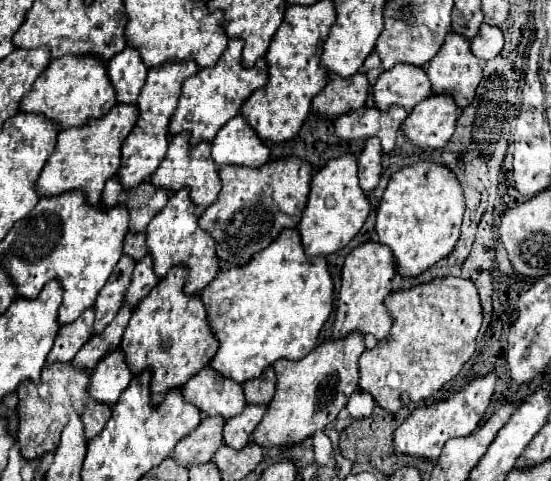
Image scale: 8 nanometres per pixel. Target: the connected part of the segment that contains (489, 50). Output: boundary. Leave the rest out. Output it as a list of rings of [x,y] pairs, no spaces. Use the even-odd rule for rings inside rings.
[[[482,24],[478,36],[470,44],[470,50],[480,60],[492,60],[494,56],[500,54],[502,46],[504,46],[502,30],[494,28],[494,26],[488,26],[488,24]]]

